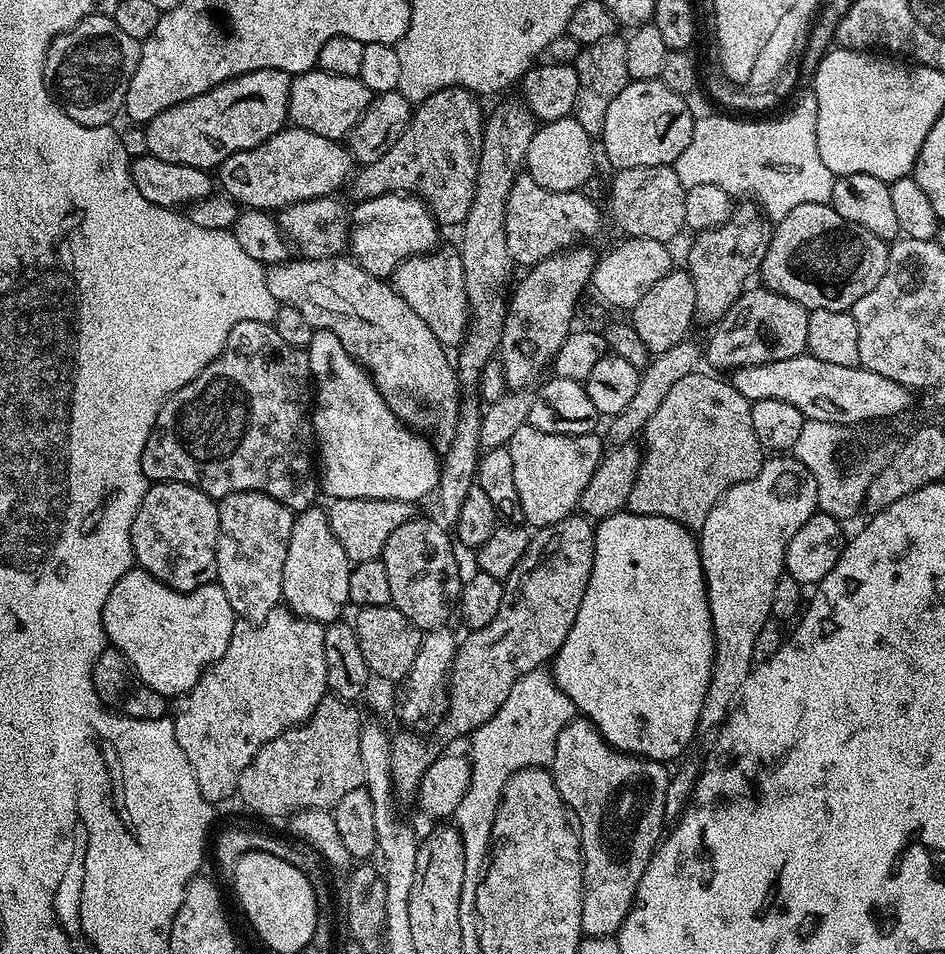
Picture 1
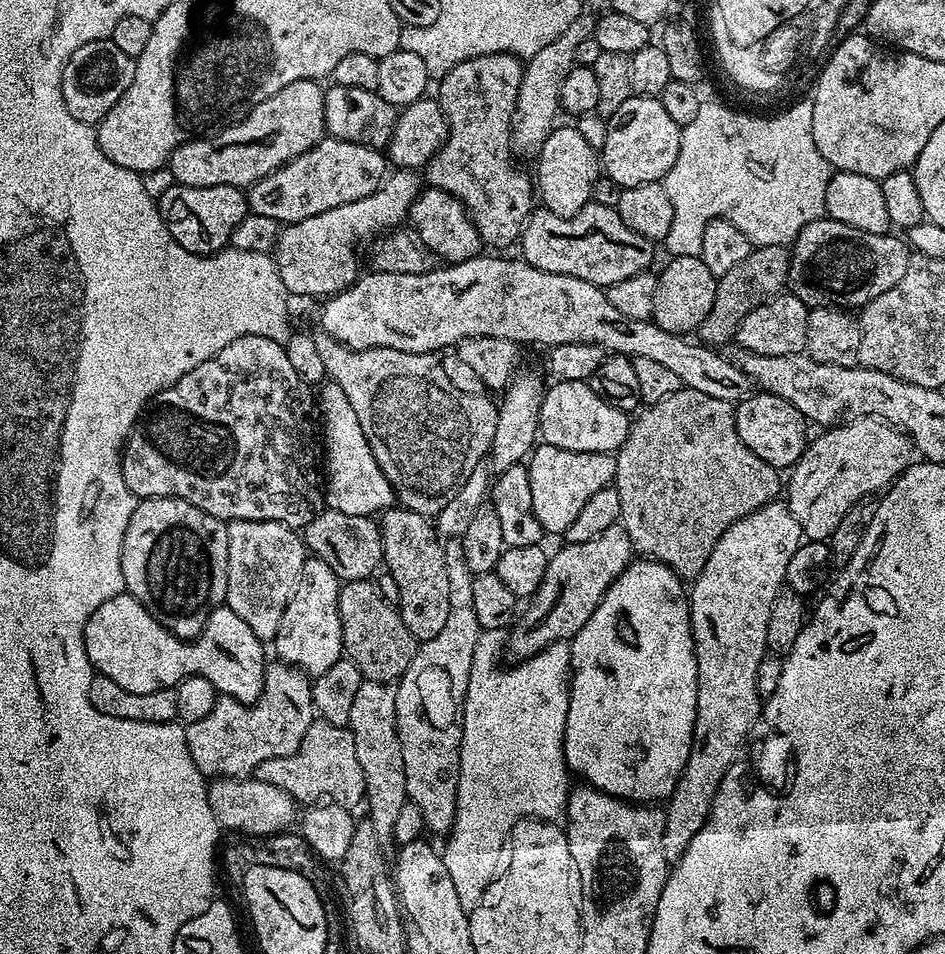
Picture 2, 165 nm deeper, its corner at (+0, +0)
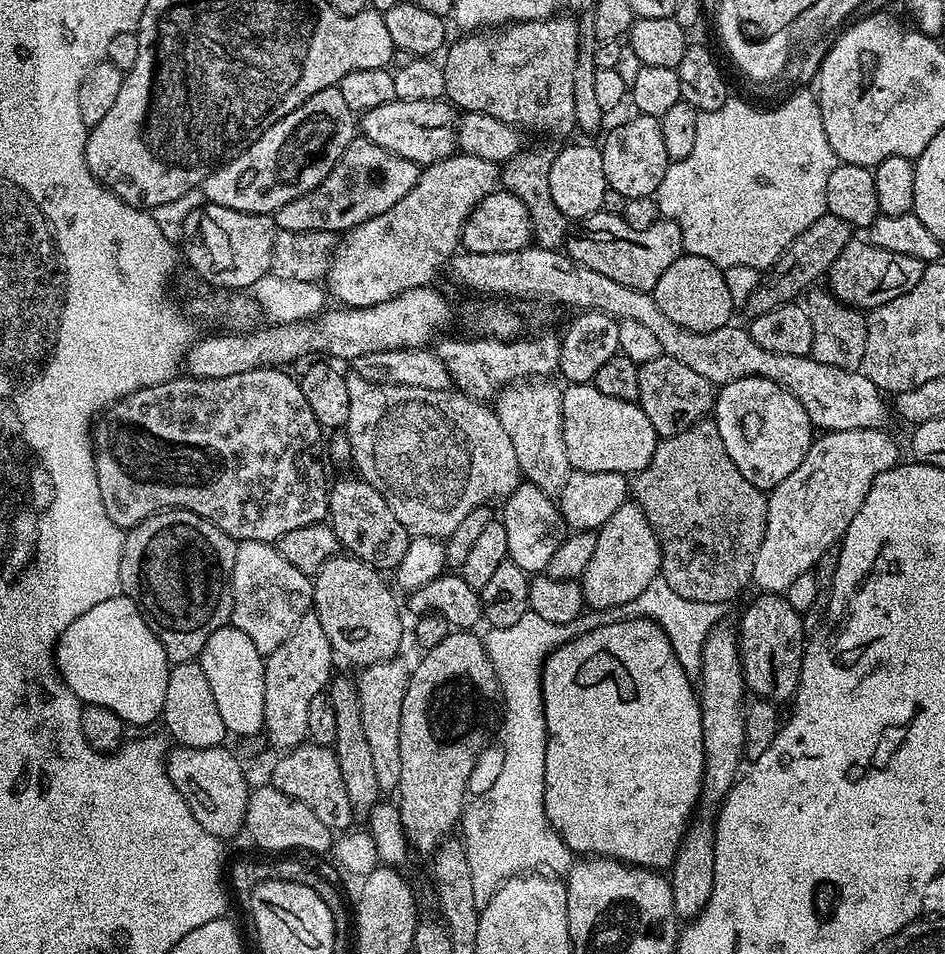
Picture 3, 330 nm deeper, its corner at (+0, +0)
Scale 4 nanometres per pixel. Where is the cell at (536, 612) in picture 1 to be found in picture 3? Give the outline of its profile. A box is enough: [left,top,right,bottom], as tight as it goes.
[579,502,660,609]

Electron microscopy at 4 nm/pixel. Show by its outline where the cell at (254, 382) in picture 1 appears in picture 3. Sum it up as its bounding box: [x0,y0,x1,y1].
[96,367,329,542]

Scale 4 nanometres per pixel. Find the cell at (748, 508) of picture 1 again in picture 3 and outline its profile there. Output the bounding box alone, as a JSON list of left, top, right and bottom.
[670,626,746,918]

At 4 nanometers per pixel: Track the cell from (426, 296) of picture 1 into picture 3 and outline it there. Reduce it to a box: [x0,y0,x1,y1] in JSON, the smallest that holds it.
[494,378,570,498]

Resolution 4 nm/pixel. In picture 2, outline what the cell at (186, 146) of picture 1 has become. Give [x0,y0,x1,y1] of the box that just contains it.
[166,80,326,190]

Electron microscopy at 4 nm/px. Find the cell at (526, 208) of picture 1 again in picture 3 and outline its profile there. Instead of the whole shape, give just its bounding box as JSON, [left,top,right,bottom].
[566,218,684,292]

